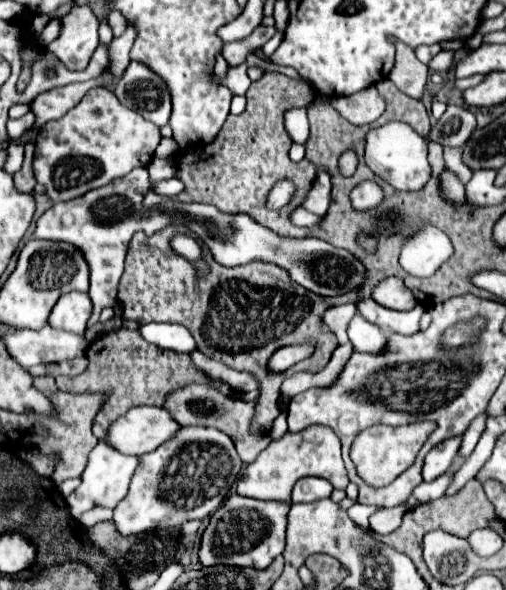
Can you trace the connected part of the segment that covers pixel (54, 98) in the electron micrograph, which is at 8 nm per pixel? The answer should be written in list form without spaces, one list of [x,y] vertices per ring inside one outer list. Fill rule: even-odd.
[[[103,72],[99,78],[81,82],[81,84],[67,84],[61,88],[53,88],[49,92],[39,94],[33,102],[31,102],[31,110],[37,116],[37,128],[43,126],[45,122],[51,120],[59,120],[67,110],[71,110],[73,106],[77,106],[77,102],[91,90],[91,88],[107,88],[107,74]]]

